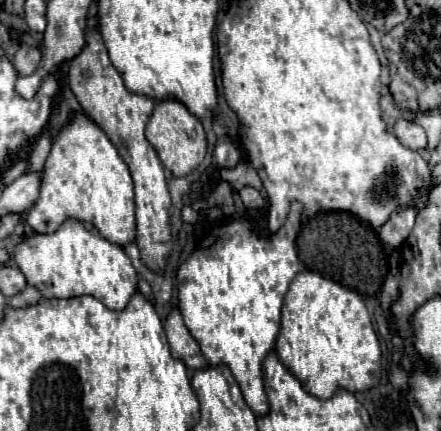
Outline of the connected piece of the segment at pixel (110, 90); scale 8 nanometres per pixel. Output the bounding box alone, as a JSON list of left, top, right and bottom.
[70,18,172,270]

